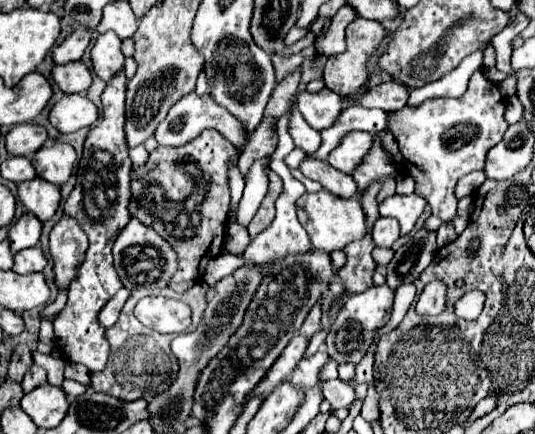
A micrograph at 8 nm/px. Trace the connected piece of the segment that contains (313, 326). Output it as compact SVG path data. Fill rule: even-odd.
M317 303L317 305L309 311L309 315L307 315L303 327L299 329L299 333L301 333L303 337L313 337L313 335L319 331L319 319L321 319L321 307L319 307L319 303Z

